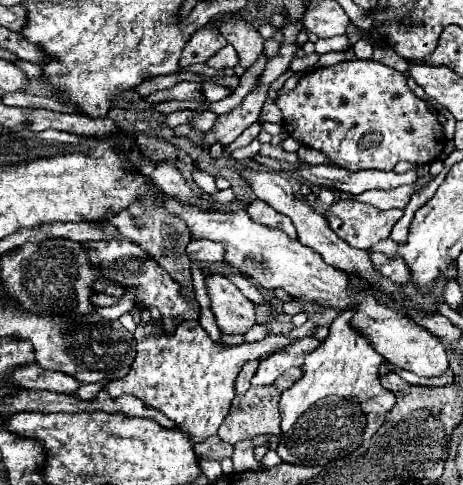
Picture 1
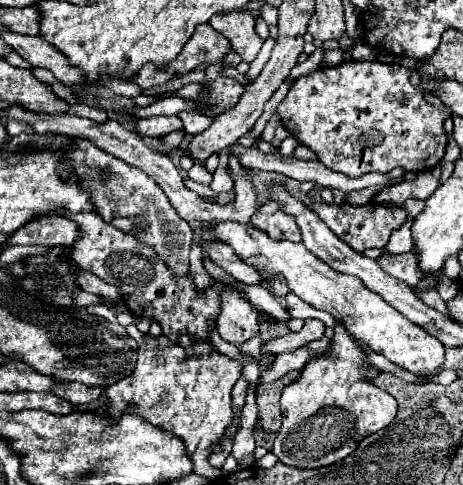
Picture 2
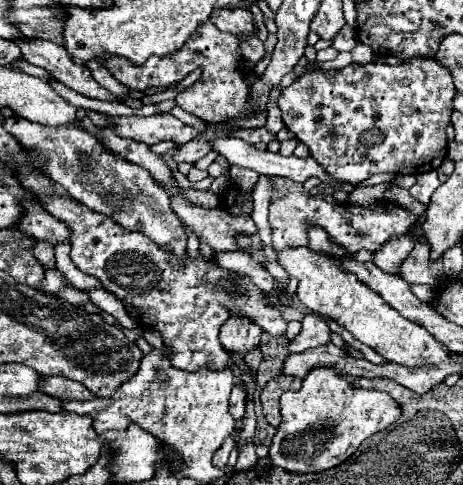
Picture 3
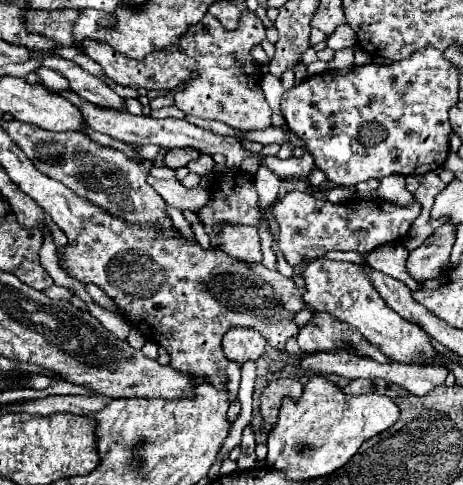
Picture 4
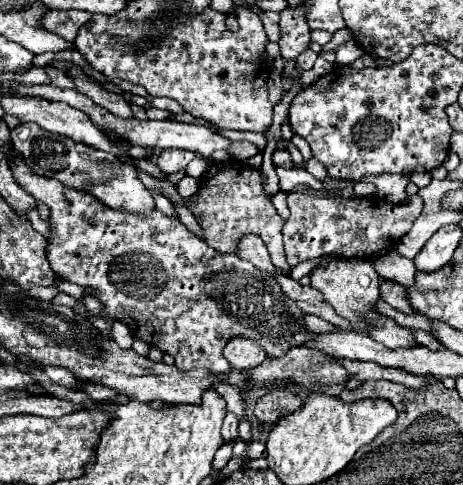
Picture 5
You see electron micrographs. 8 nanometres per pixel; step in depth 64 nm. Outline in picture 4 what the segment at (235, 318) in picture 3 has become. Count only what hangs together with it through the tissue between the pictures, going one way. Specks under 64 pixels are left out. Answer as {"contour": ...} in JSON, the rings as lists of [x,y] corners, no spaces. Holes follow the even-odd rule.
{"contour":[[[246,326],[230,328],[222,338],[222,350],[226,358],[242,364],[246,360],[258,360],[264,352],[264,336],[258,330]]]}

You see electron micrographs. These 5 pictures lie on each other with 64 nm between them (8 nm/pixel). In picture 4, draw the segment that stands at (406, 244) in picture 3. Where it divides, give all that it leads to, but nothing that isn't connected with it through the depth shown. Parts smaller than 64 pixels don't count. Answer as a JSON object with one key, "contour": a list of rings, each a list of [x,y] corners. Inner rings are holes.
{"contour":[[[392,242],[386,246],[376,248],[376,252],[368,254],[366,262],[372,264],[376,270],[394,276],[396,280],[404,282],[412,292],[421,289],[420,282],[414,282],[414,278],[406,270],[406,260],[408,260],[408,248],[402,242]]]}

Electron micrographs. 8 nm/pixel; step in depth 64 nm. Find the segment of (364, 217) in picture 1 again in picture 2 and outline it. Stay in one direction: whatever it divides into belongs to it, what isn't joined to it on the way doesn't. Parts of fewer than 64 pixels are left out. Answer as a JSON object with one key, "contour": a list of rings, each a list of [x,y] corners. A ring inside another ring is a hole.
{"contour":[[[316,202],[316,204],[310,204],[310,208],[328,224],[328,228],[340,240],[344,240],[356,252],[364,252],[368,248],[382,248],[382,246],[386,246],[388,238],[390,238],[390,232],[400,228],[400,224],[406,220],[406,212],[400,206],[386,208],[386,206],[380,206],[380,204],[352,206],[348,202],[340,202],[340,204],[324,204],[324,202],[318,204]]]}

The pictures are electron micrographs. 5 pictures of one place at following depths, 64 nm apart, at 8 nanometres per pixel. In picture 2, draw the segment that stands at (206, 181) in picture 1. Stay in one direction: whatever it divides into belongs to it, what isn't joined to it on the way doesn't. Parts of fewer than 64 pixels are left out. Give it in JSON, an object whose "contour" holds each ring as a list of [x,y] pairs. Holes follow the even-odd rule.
{"contour":[[[194,164],[188,170],[188,178],[194,182],[200,182],[200,184],[206,184],[206,186],[210,186],[210,182],[212,182],[212,174],[204,166],[198,166],[198,164]]]}

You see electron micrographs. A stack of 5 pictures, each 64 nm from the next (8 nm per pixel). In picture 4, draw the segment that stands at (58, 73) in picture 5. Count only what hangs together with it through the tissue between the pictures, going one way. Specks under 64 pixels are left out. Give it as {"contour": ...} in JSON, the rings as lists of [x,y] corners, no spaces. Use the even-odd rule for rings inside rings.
{"contour":[[[40,67],[34,72],[42,80],[44,85],[50,88],[50,90],[54,90],[54,92],[63,91],[69,88],[69,83],[66,78],[50,68]]]}

